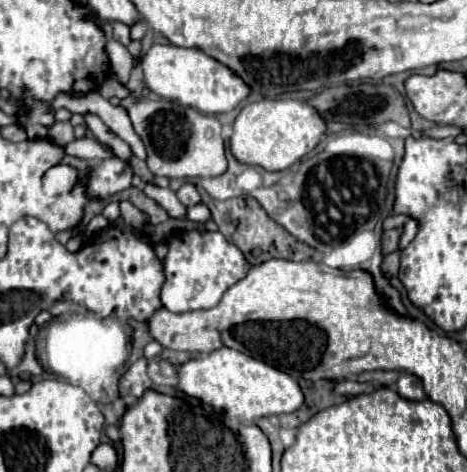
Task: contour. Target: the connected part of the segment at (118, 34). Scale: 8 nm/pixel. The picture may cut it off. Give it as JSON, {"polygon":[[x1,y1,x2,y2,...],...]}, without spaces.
{"polygon":[[113,22,113,32,115,32,115,40,121,42,123,46,129,46,131,38,129,38,129,26,121,24,121,22]]}

